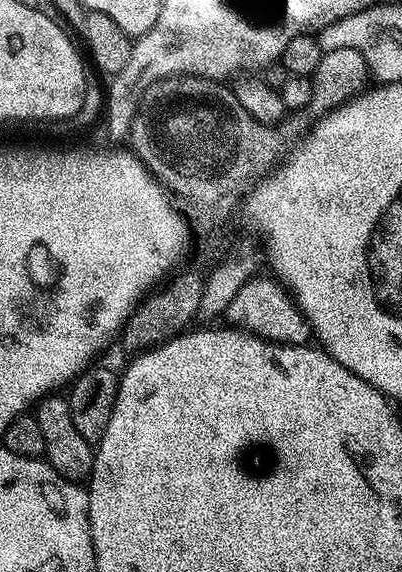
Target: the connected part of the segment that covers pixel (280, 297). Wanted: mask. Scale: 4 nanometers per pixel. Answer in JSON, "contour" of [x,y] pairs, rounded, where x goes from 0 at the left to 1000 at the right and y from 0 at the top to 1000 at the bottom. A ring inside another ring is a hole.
{"contour":[[[654,483],[639,484],[637,490],[634,484],[619,486],[609,500],[600,500],[580,528],[570,528],[560,559],[577,575],[644,587],[652,594],[697,605],[754,605],[779,587],[774,570],[756,558],[744,537],[726,526],[704,498],[682,486],[667,490]]]}

